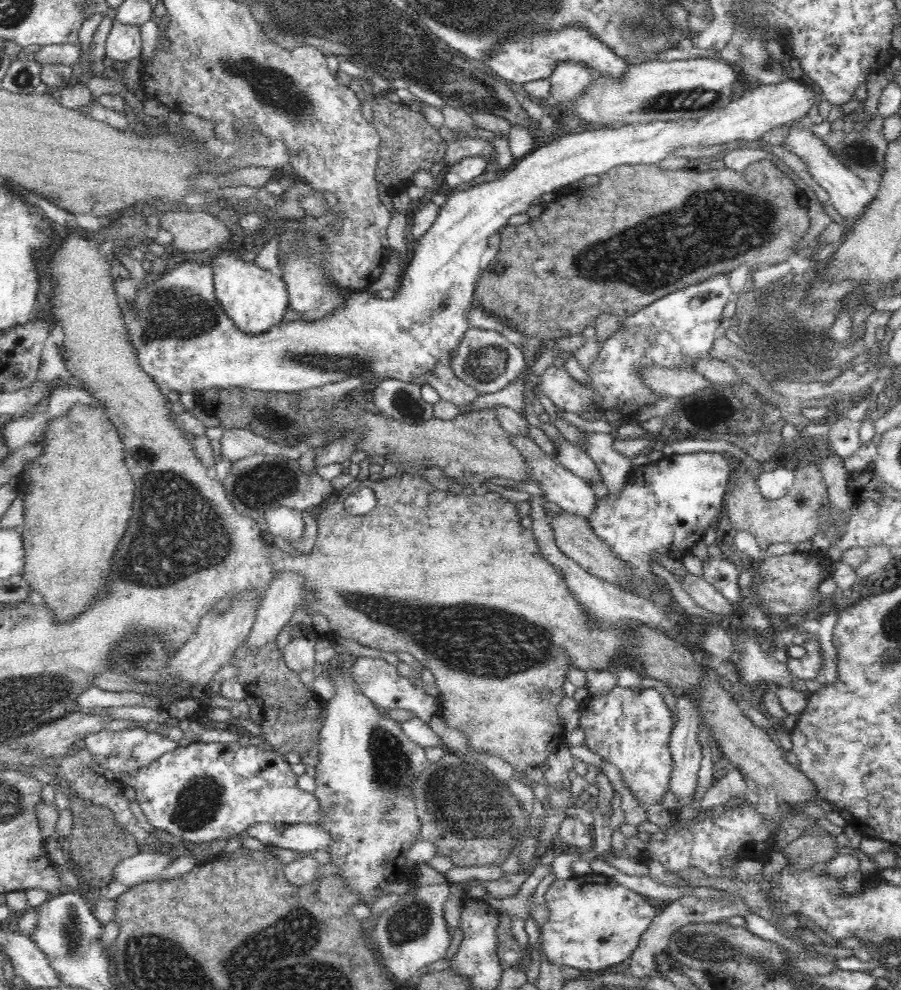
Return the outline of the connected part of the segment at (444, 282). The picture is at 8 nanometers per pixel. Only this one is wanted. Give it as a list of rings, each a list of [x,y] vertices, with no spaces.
[[[788,78],[782,82],[776,83],[774,85],[760,85],[760,86],[747,86],[747,90],[743,92],[741,96],[734,96],[732,102],[729,102],[726,106],[720,107],[718,110],[708,111],[708,114],[704,114],[702,118],[697,119],[680,119],[677,121],[654,121],[648,123],[638,123],[629,125],[611,125],[602,126],[604,130],[588,130],[588,132],[570,133],[569,135],[559,136],[556,140],[544,144],[542,146],[536,146],[530,154],[522,157],[520,162],[514,166],[514,169],[507,172],[503,177],[499,179],[482,183],[480,185],[471,186],[468,190],[464,191],[453,191],[447,196],[446,203],[441,207],[440,213],[438,213],[437,219],[434,224],[428,229],[428,232],[421,236],[417,241],[414,240],[414,254],[413,258],[408,264],[406,270],[404,270],[401,275],[400,287],[397,288],[395,295],[391,299],[382,299],[377,296],[368,296],[367,291],[354,291],[347,299],[347,303],[344,306],[339,306],[328,313],[323,319],[314,319],[313,321],[302,321],[299,319],[297,321],[291,322],[280,322],[278,326],[270,328],[268,332],[264,334],[246,334],[241,330],[236,328],[233,320],[228,318],[228,315],[224,312],[223,306],[216,300],[214,304],[209,306],[203,300],[198,297],[198,278],[214,278],[214,265],[198,265],[195,262],[182,262],[176,264],[175,268],[171,271],[164,272],[159,277],[150,276],[146,282],[144,288],[137,290],[137,297],[135,298],[135,303],[132,306],[126,304],[125,301],[120,300],[120,309],[122,309],[122,315],[124,315],[124,321],[126,321],[126,327],[128,327],[128,335],[130,335],[130,341],[132,345],[136,347],[136,353],[138,353],[138,361],[140,361],[140,367],[150,375],[156,385],[160,387],[160,391],[167,396],[168,392],[171,390],[177,390],[181,392],[195,392],[198,390],[212,389],[229,389],[232,386],[242,387],[242,388],[252,388],[254,390],[261,390],[267,394],[277,394],[277,393],[294,393],[298,390],[308,390],[308,388],[322,388],[326,384],[332,384],[332,382],[340,382],[340,380],[346,380],[346,378],[352,378],[352,376],[365,376],[365,378],[379,377],[383,379],[396,379],[402,382],[413,382],[414,384],[419,384],[424,386],[428,384],[428,378],[432,374],[432,370],[436,368],[436,364],[441,362],[441,364],[447,364],[451,367],[452,358],[454,358],[454,352],[456,348],[460,346],[466,330],[471,326],[468,325],[468,312],[470,312],[471,300],[476,290],[476,278],[478,274],[482,271],[482,254],[486,252],[488,248],[488,238],[492,234],[496,234],[506,225],[508,225],[508,220],[510,216],[514,214],[526,213],[533,204],[536,198],[540,198],[542,194],[548,194],[548,192],[554,193],[558,189],[568,188],[571,183],[578,180],[586,178],[586,176],[596,176],[612,170],[615,166],[620,166],[624,164],[645,164],[645,165],[657,165],[664,158],[671,156],[671,152],[678,148],[699,148],[703,145],[713,145],[713,144],[725,144],[731,146],[734,144],[740,144],[748,140],[758,140],[762,138],[766,133],[770,132],[772,128],[780,126],[780,124],[787,124],[793,122],[794,120],[800,120],[806,114],[808,110],[812,108],[812,105],[818,104],[820,100],[820,90],[813,84],[804,85],[800,81]]]

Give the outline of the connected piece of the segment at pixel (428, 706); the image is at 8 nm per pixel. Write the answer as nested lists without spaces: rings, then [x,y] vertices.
[[[357,657],[351,667],[351,675],[362,693],[374,704],[392,710],[392,708],[403,708],[416,712],[417,717],[423,721],[429,719],[438,712],[438,700],[428,696],[421,687],[412,685],[408,677],[400,677],[398,669],[390,665],[382,658]]]

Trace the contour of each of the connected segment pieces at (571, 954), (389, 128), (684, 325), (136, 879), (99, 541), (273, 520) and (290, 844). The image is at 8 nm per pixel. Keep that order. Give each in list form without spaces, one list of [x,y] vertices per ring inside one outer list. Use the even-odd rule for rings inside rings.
[[[593,874],[590,878],[577,877],[554,881],[548,888],[546,904],[550,909],[548,922],[541,927],[541,948],[547,959],[558,967],[570,967],[580,972],[608,970],[630,959],[636,952],[642,934],[654,921],[656,912],[641,895],[621,886],[611,877]]]
[[[377,93],[374,100],[371,102],[373,109],[373,125],[377,128],[380,135],[380,149],[379,158],[376,164],[375,179],[378,184],[382,184],[390,192],[394,186],[401,186],[401,182],[410,182],[410,176],[414,176],[414,172],[422,170],[429,171],[434,162],[443,162],[444,154],[448,148],[449,143],[440,137],[438,129],[432,127],[426,117],[418,111],[412,111],[408,106],[400,103],[391,102],[385,93]]]
[[[716,274],[710,276],[698,284],[692,284],[688,288],[676,290],[666,294],[664,298],[652,302],[635,312],[632,316],[622,318],[622,326],[614,332],[614,335],[603,342],[596,355],[595,361],[587,368],[590,384],[582,384],[576,381],[564,367],[550,365],[545,372],[537,378],[542,393],[552,400],[558,408],[568,413],[574,413],[582,417],[593,409],[600,411],[616,411],[626,424],[638,415],[638,412],[646,406],[653,406],[661,400],[661,395],[655,396],[642,379],[642,368],[646,366],[663,366],[664,368],[681,368],[682,370],[694,371],[694,364],[698,360],[704,360],[708,356],[714,341],[717,339],[715,332],[721,323],[722,310],[728,297],[732,294],[732,288],[728,283],[729,274]]]
[[[144,849],[143,852],[121,860],[115,866],[114,881],[130,888],[158,880],[166,871],[167,866],[179,858]]]
[[[74,404],[66,416],[60,416],[56,420],[50,420],[43,428],[41,433],[41,441],[44,442],[42,446],[43,453],[41,456],[30,460],[26,466],[24,466],[20,476],[22,476],[22,482],[18,482],[18,490],[23,494],[24,510],[23,510],[23,523],[21,527],[22,539],[25,549],[25,562],[23,576],[29,583],[30,588],[38,591],[43,600],[52,609],[54,616],[58,618],[58,621],[64,622],[74,618],[76,614],[80,614],[80,610],[84,610],[94,596],[98,596],[102,590],[104,590],[104,582],[106,582],[106,574],[110,570],[110,558],[112,554],[116,552],[116,546],[120,542],[120,538],[124,536],[124,530],[128,526],[128,518],[132,516],[132,492],[134,492],[134,486],[132,486],[132,476],[130,476],[129,469],[125,464],[124,446],[120,439],[120,434],[113,426],[113,422],[107,418],[104,409],[98,408],[98,406],[88,406],[88,404]]]
[[[277,506],[266,510],[265,519],[267,530],[275,538],[284,538],[290,542],[300,540],[304,532],[305,522],[301,510],[287,506]]]
[[[256,822],[245,834],[260,840],[264,845],[299,851],[306,855],[311,851],[326,850],[333,841],[330,832],[308,823],[278,825],[272,822]]]

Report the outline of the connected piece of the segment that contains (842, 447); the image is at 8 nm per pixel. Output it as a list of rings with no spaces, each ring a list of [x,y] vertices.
[[[842,414],[830,428],[828,437],[830,437],[831,450],[840,458],[848,458],[856,452],[862,442],[857,432],[858,425],[855,416],[852,414]]]

